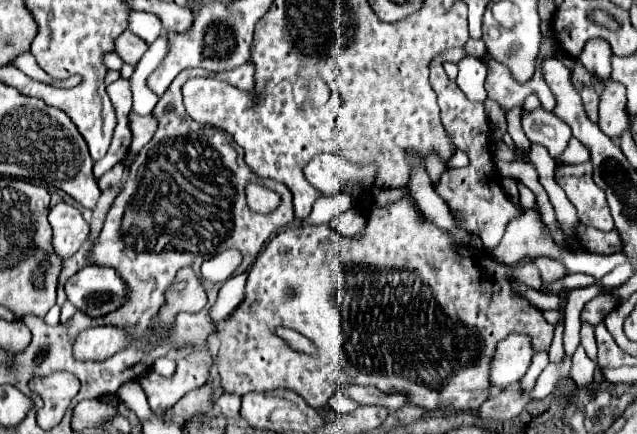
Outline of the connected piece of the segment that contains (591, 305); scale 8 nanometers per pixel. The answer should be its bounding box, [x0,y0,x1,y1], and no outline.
[581,296,619,326]

